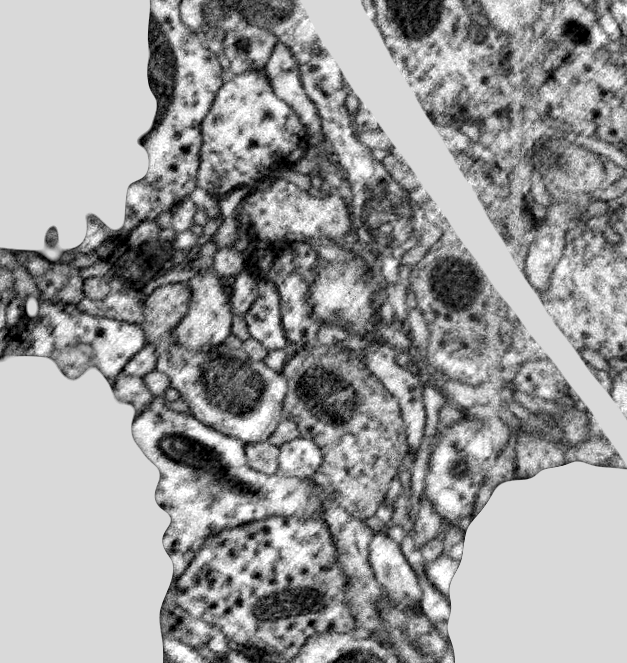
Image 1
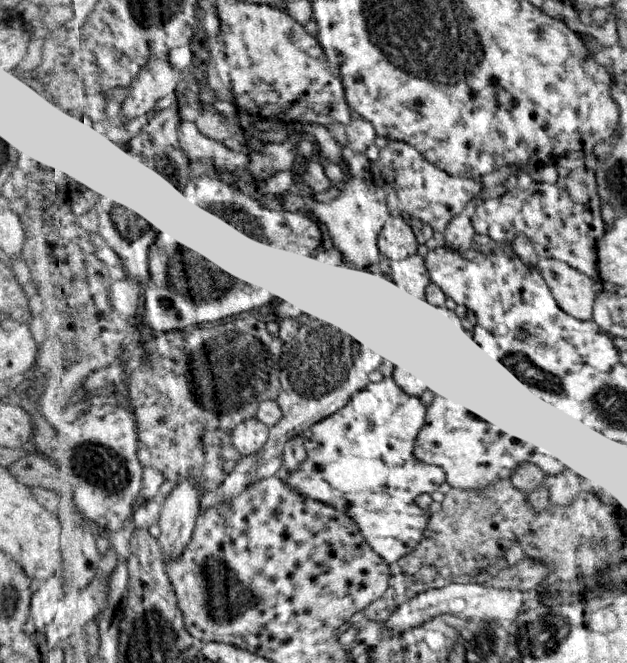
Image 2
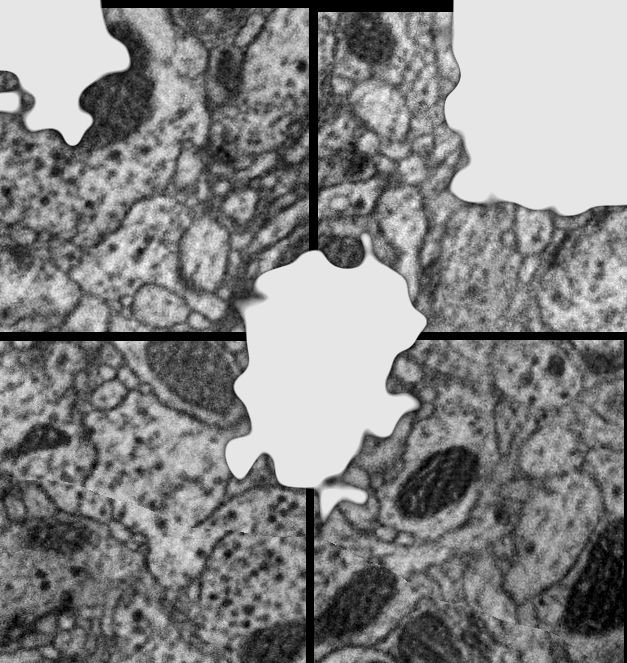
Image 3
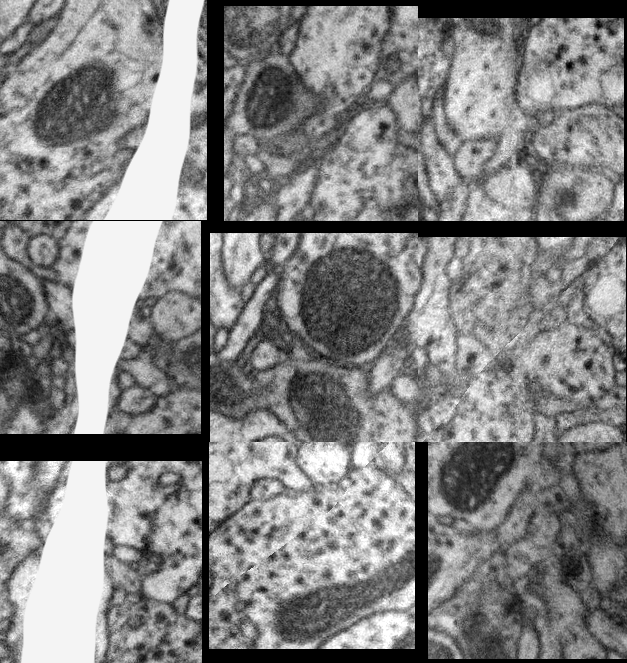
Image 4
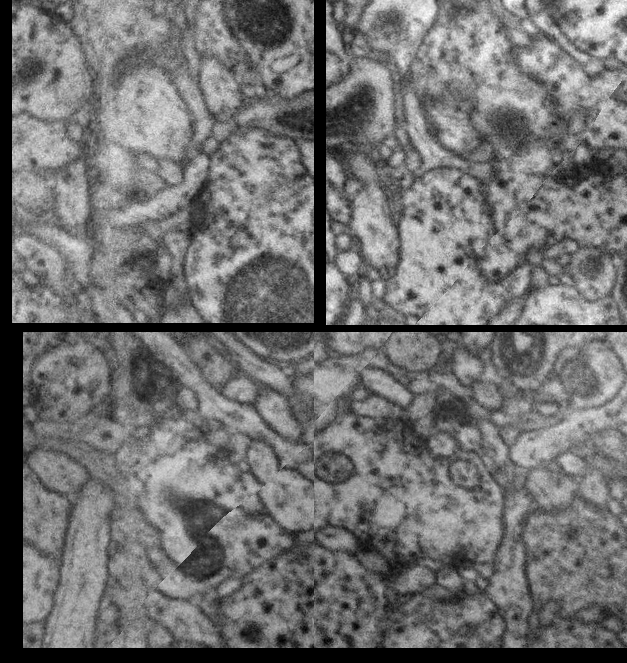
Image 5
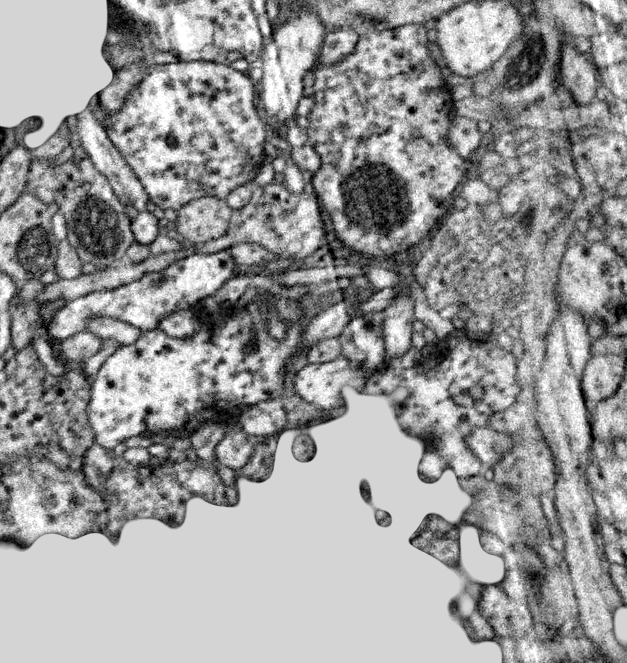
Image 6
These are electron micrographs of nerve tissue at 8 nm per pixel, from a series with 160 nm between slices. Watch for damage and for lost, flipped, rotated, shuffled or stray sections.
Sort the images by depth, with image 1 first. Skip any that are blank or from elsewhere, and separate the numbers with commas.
1, 2, 3, 4, 5, 6

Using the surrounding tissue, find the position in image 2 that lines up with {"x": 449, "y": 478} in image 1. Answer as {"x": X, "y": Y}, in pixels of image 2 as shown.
{"x": 106, "y": 467}

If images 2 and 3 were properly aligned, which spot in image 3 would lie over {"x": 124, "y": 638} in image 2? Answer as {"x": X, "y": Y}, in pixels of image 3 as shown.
{"x": 462, "y": 649}

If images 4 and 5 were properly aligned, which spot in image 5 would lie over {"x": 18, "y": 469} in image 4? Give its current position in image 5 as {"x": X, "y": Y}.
{"x": 531, "y": 482}

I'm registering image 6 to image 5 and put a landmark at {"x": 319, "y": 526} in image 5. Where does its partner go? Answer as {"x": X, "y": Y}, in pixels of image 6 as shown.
{"x": 294, "y": 403}

